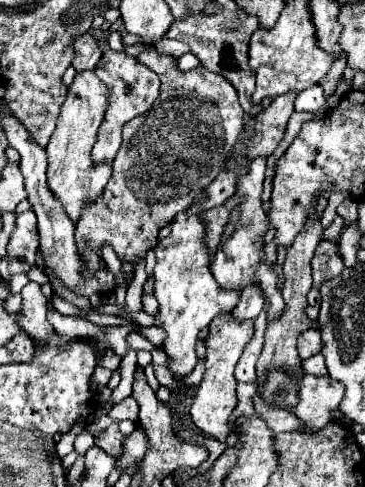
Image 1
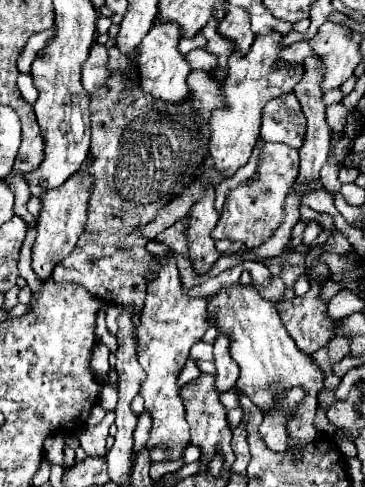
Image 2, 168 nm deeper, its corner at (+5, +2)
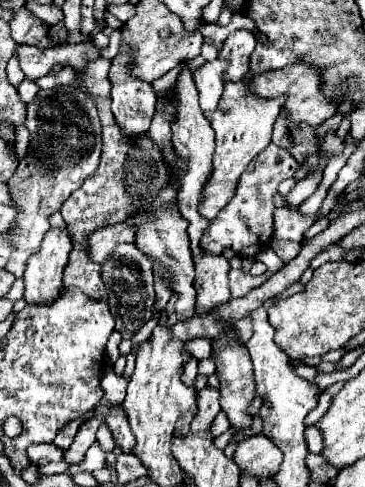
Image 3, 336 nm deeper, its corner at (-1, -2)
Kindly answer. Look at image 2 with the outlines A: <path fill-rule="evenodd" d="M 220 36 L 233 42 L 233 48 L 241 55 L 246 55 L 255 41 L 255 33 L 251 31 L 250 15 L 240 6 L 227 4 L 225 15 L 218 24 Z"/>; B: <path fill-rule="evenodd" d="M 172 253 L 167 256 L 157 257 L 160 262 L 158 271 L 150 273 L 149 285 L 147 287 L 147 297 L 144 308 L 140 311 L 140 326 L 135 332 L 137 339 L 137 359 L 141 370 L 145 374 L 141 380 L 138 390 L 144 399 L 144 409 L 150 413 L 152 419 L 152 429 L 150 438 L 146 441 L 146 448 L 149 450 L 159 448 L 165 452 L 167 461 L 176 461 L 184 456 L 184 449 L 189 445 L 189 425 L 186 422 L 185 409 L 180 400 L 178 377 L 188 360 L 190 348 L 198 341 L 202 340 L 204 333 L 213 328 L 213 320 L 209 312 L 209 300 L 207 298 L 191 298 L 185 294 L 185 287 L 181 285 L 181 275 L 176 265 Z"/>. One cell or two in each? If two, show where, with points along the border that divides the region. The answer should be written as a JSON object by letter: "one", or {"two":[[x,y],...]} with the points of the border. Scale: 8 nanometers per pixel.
{"A":"one","B":"one"}

